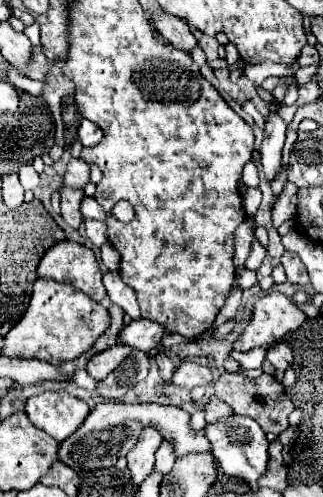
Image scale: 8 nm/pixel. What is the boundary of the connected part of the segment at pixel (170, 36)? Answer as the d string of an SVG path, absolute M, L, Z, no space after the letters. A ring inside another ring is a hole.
M160 11L160 13L154 13L150 15L152 23L154 23L154 29L166 39L170 41L172 45L176 45L176 49L186 49L190 51L192 47L196 47L196 37L192 35L190 27L180 21L178 17L172 17L170 13L166 11Z

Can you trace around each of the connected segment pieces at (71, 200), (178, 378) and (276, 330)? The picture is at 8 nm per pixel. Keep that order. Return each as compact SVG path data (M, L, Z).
M62 187L60 189L62 195L62 217L64 221L78 229L82 223L82 213L80 213L80 203L84 199L84 189L70 189L70 187Z
M182 361L180 367L176 367L174 371L174 377L172 377L172 383L178 385L178 387L186 387L186 389L192 389L192 387L198 387L198 385L210 385L212 383L212 371L204 365L198 365L198 363L190 363L190 361Z
M268 293L254 303L252 319L248 321L242 335L234 341L232 349L248 351L252 347L276 343L298 325L306 321L306 315L282 293Z

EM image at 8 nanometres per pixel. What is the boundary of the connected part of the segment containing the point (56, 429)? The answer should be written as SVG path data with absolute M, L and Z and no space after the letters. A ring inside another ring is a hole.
M46 391L26 401L28 419L58 443L70 437L88 417L88 405L66 391Z

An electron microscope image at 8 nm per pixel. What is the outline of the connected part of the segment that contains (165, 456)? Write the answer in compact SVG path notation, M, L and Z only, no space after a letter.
M164 441L164 445L160 445L160 449L156 451L156 465L154 465L154 469L160 469L160 473L166 475L172 469L172 465L174 465L176 459L178 457L174 455L172 441Z

